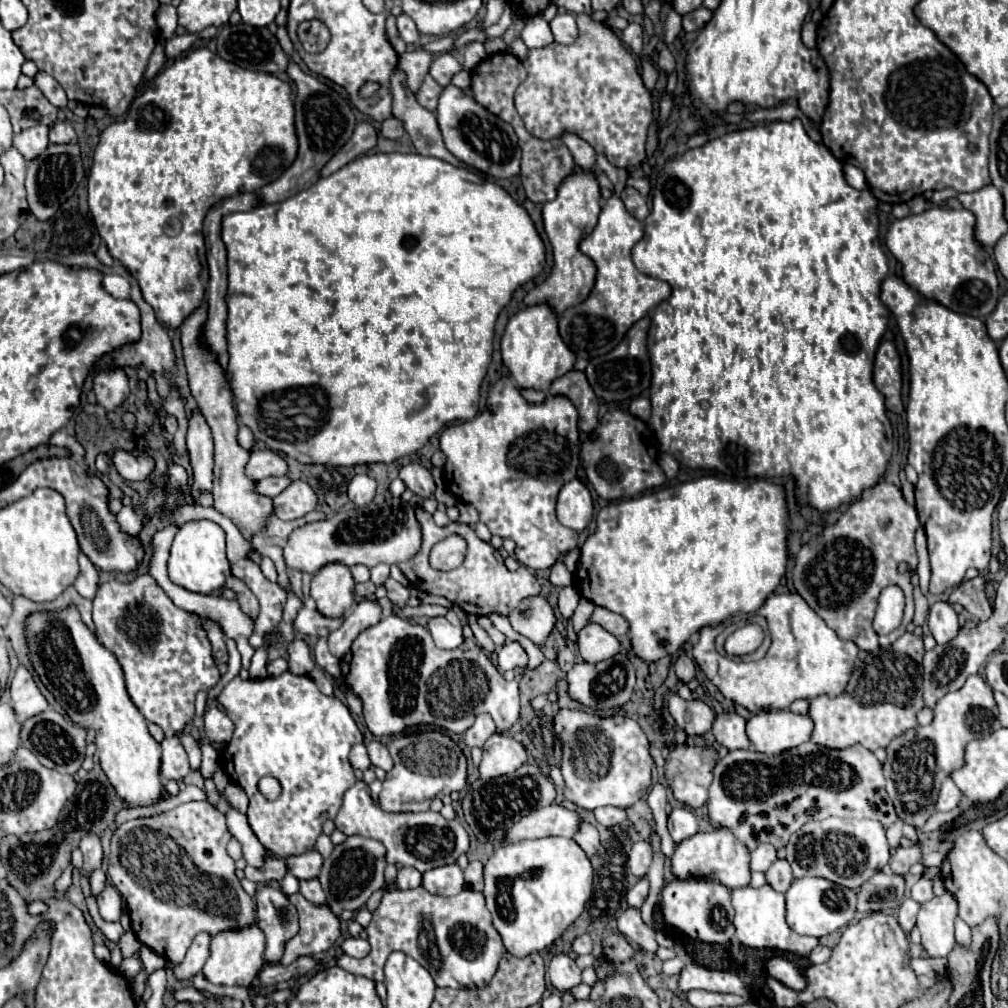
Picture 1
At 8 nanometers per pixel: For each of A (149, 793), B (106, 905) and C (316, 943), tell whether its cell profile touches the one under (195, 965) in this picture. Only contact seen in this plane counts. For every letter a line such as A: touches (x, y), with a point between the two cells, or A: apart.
A: apart
B: apart
C: apart

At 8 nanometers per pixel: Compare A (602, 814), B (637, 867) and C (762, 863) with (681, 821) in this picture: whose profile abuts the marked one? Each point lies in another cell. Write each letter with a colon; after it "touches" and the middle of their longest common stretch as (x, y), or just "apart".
A: apart
B: apart
C: apart

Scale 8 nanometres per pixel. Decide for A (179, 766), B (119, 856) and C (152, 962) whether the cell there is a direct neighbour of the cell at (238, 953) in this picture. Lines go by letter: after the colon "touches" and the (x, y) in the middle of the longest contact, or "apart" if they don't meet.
A: apart
B: touches (233, 930)
C: apart

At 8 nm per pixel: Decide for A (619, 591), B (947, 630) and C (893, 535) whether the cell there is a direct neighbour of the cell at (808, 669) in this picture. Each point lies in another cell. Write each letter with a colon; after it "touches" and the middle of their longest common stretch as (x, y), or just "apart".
A: touches (709, 626)
B: apart
C: touches (825, 621)

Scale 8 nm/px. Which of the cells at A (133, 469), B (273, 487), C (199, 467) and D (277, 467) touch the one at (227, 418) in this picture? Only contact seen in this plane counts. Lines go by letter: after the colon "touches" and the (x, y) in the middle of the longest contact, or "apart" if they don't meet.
A: apart
B: touches (261, 492)
C: touches (213, 448)
D: touches (245, 469)

